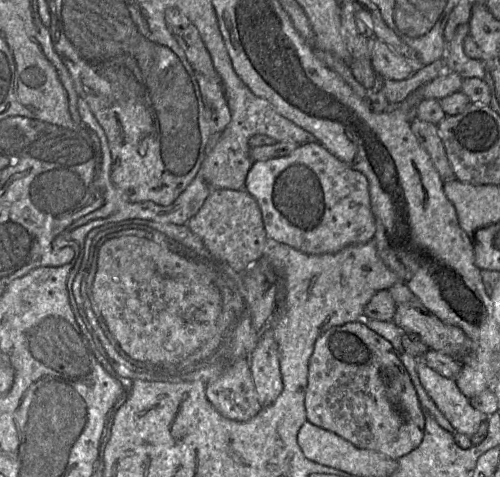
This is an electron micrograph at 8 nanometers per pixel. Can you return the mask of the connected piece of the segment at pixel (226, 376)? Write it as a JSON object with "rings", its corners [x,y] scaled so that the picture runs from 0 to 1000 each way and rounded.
{"rings":[[[500,748],[472,753],[412,807],[412,832],[448,874],[494,883],[524,855],[510,820]]]}

